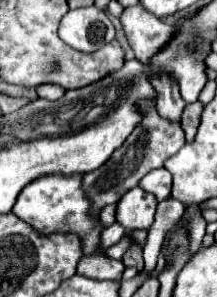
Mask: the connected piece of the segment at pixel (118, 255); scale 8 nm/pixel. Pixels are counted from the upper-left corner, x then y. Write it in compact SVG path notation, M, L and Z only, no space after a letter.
M125 234L125 236L115 244L115 246L107 248L107 256L113 258L113 260L121 260L123 254L127 252L127 248L131 248L131 242L133 242L133 238L129 238L129 236Z

